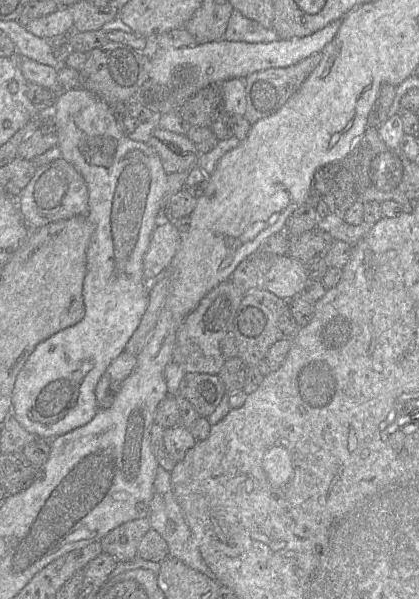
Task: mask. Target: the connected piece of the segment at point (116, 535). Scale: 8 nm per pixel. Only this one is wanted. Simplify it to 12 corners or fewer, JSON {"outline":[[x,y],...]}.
{"outline":[[148,517],[116,527],[100,540],[117,562],[138,556]]}

